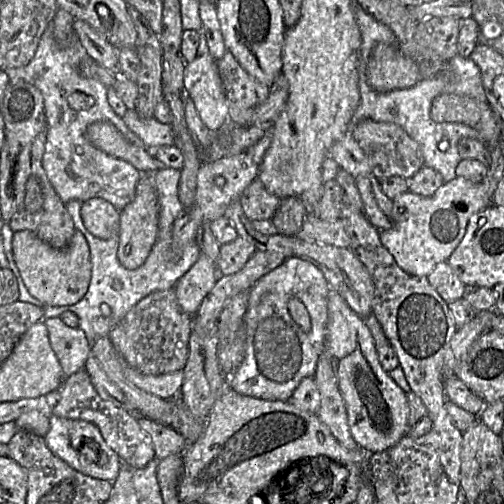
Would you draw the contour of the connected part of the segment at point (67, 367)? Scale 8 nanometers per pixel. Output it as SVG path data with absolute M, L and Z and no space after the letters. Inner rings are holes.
M59 317L42 321L47 328L50 346L61 366L63 376L68 377L83 369L90 356L90 343L85 333L65 325Z

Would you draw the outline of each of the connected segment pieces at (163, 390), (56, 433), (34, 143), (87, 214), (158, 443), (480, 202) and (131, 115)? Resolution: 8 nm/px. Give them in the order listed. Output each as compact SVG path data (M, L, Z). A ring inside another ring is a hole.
M125 361L123 374L139 389L165 400L178 398L184 382L183 370L161 375L147 375L129 366Z
M50 415L50 429L44 437L49 450L74 470L91 478L114 482L122 461L106 444L99 429L84 420L73 420Z
M46 129L23 146L15 158L14 211L7 223L14 232L27 230L55 249L63 249L69 244L75 232L72 218L51 186L42 165L47 139Z
M91 198L81 204L80 211L84 226L91 234L103 240L118 239L120 211L113 204Z
M137 417L143 431L150 435L158 461L172 455L181 453L187 445L185 439L173 428L152 421L144 417Z
M457 176L449 182L445 182L429 197L407 191L392 200L394 204L392 216L395 225L388 230L380 231L380 240L404 272L413 276L427 277L438 263L447 262L463 239L470 217L493 205L492 198L493 195L489 194L486 177L482 182L474 183L464 177Z
M129 109L123 116L123 120L147 147L174 145L171 124L161 124L153 117L141 118L135 109Z

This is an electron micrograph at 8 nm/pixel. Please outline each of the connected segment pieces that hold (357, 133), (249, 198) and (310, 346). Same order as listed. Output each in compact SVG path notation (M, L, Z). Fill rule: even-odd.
M365 119L358 123L350 135L367 156L372 174L379 180L393 176L410 179L424 165L419 144L395 123Z
M254 180L239 196L245 215L250 220L271 220L281 198L267 191L261 180Z
M295 256L286 258L282 265L257 282L248 294L248 305L245 312L244 358L230 378L231 387L234 391L262 400L287 401L304 378L314 376L318 359L326 346L329 290L329 285L322 271L306 259ZM292 297L302 300L308 307L310 313L310 328L308 330L300 327L288 311L288 301Z

